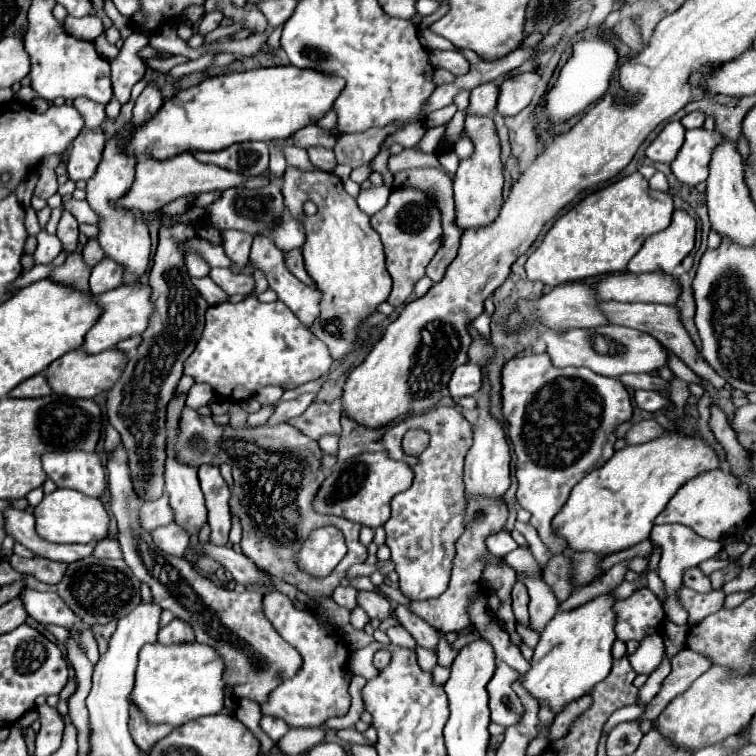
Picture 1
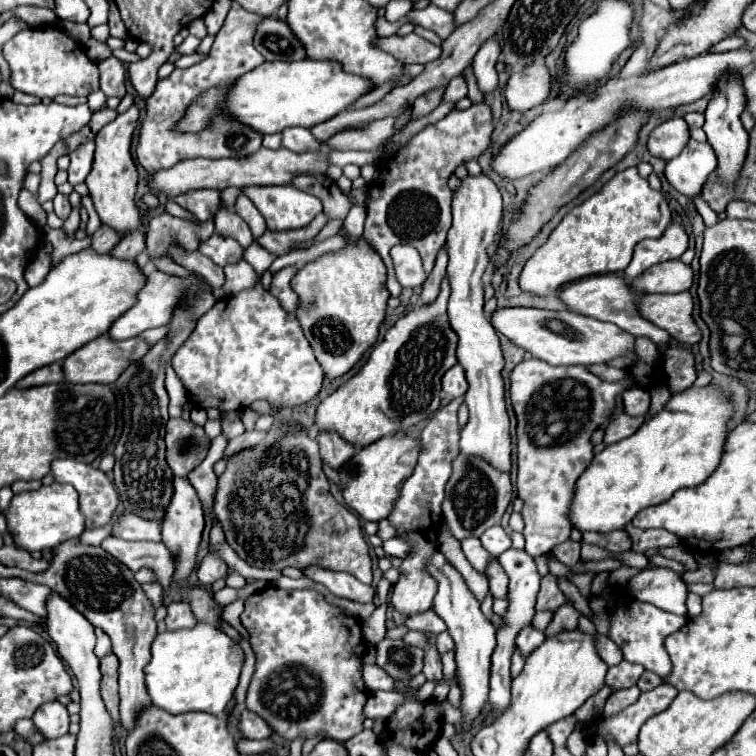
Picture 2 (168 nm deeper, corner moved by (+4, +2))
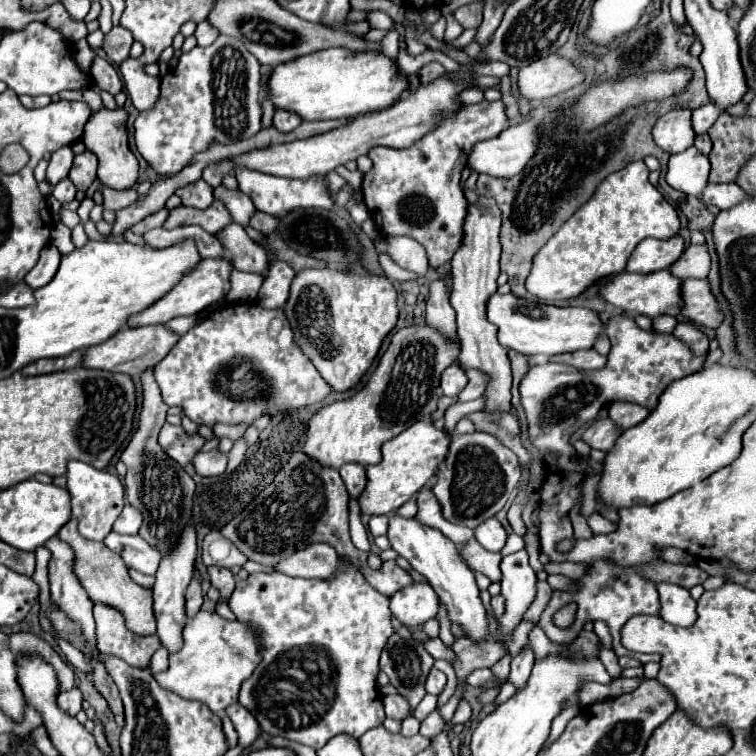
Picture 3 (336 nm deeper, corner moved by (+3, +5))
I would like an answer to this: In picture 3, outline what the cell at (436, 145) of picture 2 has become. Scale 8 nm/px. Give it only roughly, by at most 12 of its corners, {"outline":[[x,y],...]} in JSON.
{"outline":[[463,105],[405,149],[373,147],[361,191],[383,237],[433,269],[461,245],[461,171],[505,129]]}

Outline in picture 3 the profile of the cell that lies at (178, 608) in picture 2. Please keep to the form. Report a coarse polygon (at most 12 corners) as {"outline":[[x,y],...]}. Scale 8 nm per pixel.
{"outline":[[193,579],[185,593],[187,619],[199,611],[203,603],[201,585]]}

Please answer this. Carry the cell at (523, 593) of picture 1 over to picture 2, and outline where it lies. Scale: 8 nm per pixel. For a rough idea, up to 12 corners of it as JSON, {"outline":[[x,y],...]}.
{"outline":[[494,558],[484,572],[494,598],[508,596],[508,576]]}

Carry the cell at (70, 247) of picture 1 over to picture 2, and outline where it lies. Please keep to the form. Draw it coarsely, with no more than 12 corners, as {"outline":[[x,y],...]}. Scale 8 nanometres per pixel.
{"outline":[[56,194],[54,212],[66,220],[70,202],[66,194]]}

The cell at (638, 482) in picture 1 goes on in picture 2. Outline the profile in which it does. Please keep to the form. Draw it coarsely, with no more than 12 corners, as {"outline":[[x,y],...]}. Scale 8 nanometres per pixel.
{"outline":[[690,386],[576,482],[572,526],[622,530],[720,464],[732,400]]}

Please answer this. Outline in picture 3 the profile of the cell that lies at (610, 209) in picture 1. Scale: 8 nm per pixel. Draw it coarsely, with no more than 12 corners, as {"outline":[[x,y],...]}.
{"outline":[[643,161],[597,187],[533,257],[527,291],[579,295],[679,231]]}

